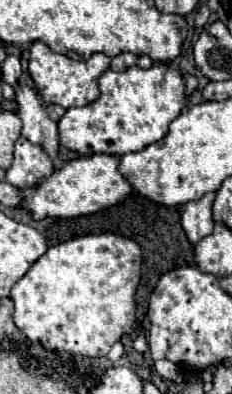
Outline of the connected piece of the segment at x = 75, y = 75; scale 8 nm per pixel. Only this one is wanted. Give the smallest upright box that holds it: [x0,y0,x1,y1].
[29,41,111,109]

